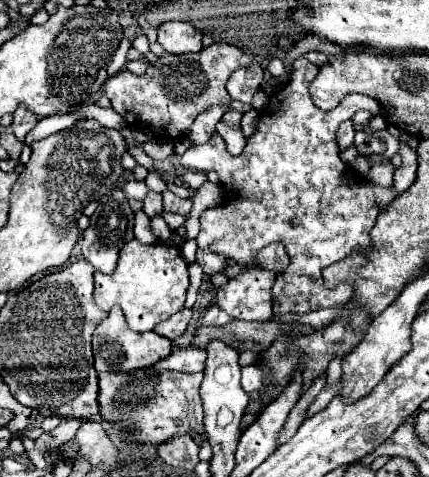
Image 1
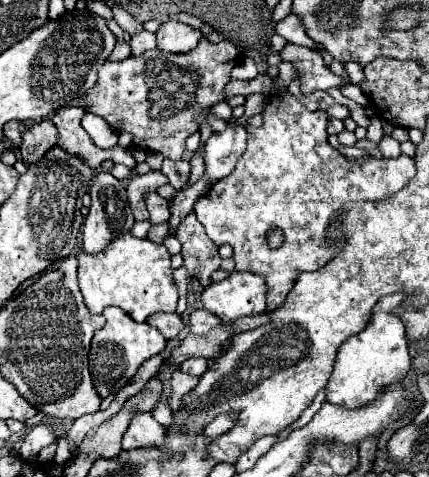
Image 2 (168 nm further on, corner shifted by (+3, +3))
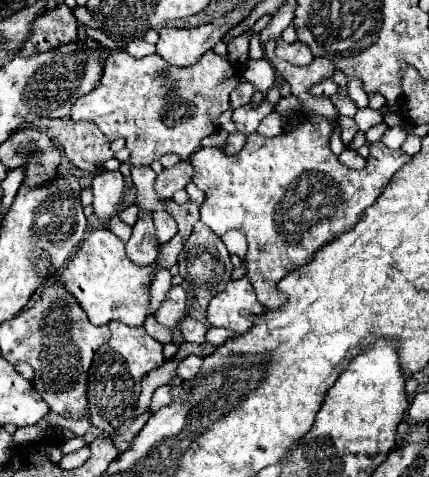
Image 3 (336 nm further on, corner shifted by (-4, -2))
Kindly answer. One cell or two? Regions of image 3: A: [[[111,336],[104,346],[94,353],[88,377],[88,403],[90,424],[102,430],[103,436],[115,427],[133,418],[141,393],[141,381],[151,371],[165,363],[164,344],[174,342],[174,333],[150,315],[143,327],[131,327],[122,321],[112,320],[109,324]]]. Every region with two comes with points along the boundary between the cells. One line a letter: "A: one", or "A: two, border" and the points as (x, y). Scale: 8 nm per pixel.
A: two, border (143, 326), (152, 337), (163, 344)

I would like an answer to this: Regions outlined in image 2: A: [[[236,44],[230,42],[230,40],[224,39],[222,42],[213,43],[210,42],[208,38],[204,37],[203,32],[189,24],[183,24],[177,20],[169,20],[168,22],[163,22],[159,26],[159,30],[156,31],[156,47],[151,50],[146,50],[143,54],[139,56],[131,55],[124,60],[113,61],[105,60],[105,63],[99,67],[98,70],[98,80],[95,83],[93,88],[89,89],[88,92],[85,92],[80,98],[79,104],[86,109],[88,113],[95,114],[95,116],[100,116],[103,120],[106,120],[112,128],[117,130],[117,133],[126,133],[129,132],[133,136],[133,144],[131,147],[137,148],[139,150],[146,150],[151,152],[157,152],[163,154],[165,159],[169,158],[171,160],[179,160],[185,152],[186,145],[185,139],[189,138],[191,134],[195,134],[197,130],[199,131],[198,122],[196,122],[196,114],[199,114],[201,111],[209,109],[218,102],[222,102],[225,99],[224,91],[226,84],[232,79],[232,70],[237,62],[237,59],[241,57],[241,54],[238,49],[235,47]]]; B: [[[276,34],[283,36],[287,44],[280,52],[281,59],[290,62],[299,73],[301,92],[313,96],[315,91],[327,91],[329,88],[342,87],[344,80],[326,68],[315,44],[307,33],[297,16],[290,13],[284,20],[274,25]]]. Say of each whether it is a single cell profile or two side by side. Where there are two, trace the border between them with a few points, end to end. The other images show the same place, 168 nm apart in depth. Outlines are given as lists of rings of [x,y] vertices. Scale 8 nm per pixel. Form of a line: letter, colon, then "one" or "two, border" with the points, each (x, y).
A: two, border (203, 36), (195, 47), (183, 53), (163, 51), (156, 47)
B: two, border (287, 42), (301, 45), (315, 49)

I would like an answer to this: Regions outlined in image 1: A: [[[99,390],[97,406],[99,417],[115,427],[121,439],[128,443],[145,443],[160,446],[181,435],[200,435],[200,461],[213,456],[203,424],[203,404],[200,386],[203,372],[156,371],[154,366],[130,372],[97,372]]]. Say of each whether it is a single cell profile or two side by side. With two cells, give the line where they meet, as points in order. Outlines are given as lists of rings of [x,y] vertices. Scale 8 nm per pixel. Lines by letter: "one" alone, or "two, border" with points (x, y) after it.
A: one

